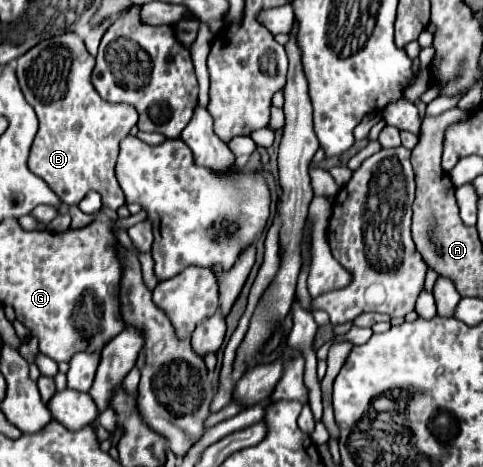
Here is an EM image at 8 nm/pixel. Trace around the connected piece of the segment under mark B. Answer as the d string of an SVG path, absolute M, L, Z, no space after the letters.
M78 34L42 40L18 58L16 74L22 94L40 120L28 166L68 206L78 204L86 192L96 190L102 194L104 206L118 210L124 204L124 192L114 176L118 144L136 124L138 114L128 104L120 106L102 100L90 84L92 68L94 56L86 52Z

